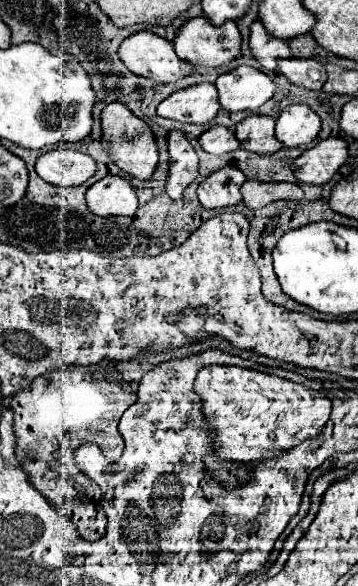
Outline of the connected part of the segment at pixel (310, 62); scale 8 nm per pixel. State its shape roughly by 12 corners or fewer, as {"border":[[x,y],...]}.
{"border":[[315,59],[277,61],[289,83],[319,91],[325,65]]}

